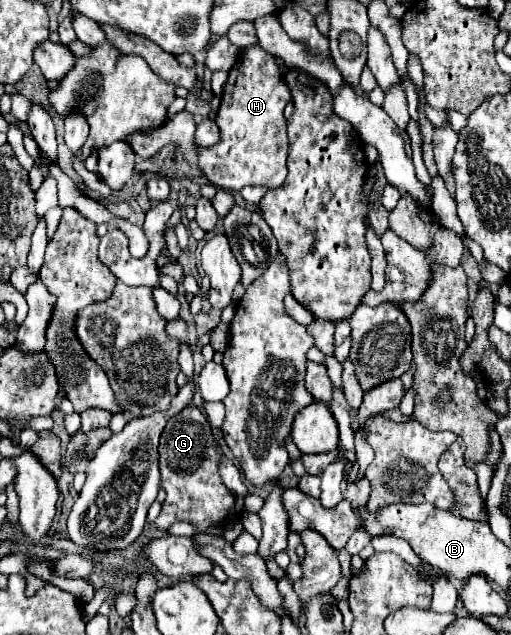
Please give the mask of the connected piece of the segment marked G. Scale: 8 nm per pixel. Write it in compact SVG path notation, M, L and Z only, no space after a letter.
M186 407L166 423L158 453L162 473L160 485L166 491L162 511L154 521L158 529L168 529L176 521L188 521L204 533L210 525L224 525L238 517L234 513L234 495L220 481L218 449L214 447L210 427L206 427L206 417L198 407Z

